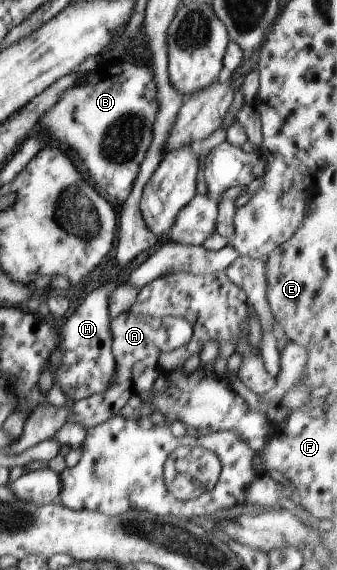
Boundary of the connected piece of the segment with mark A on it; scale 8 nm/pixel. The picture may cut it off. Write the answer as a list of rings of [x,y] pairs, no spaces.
[[[131,311],[121,313],[110,321],[112,332],[112,353],[116,361],[116,375],[108,389],[84,399],[75,401],[69,411],[67,421],[78,423],[86,430],[106,423],[108,419],[120,414],[120,409],[128,403],[132,395],[140,395],[142,391],[153,391],[153,386],[160,375],[164,375],[158,363],[161,353],[185,346],[193,334],[193,327],[179,317],[154,318],[134,315]]]

